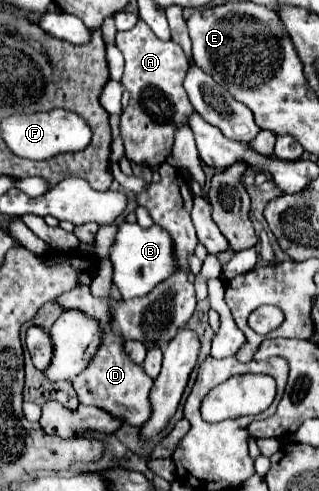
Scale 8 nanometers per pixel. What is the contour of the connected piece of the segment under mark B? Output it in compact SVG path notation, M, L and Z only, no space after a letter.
M123 223L117 229L117 235L113 245L109 247L107 259L113 265L113 283L121 291L123 299L143 297L151 293L155 285L159 285L161 281L169 279L173 273L179 271L179 263L175 257L175 243L171 235L159 225L143 229L137 223Z

